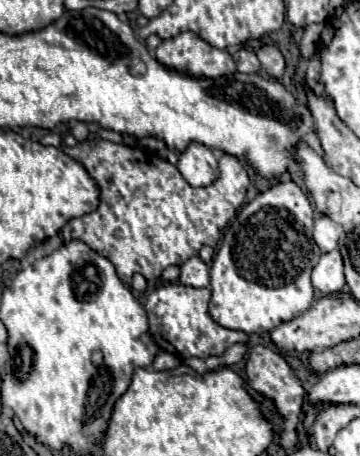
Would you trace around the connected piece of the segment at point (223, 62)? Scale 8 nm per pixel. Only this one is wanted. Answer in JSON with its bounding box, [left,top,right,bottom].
[156,32,236,78]

